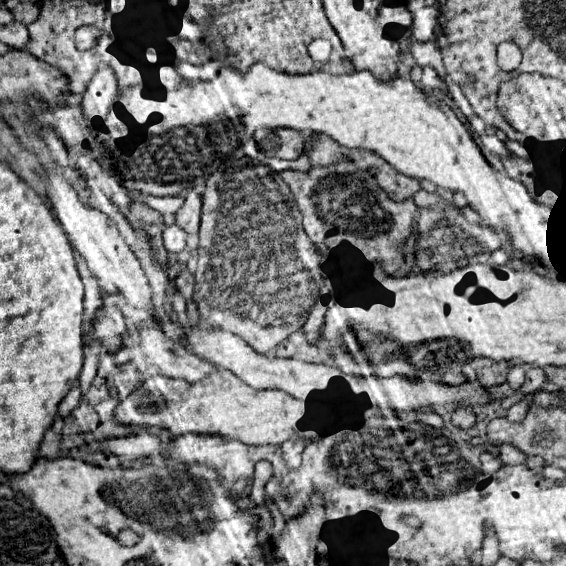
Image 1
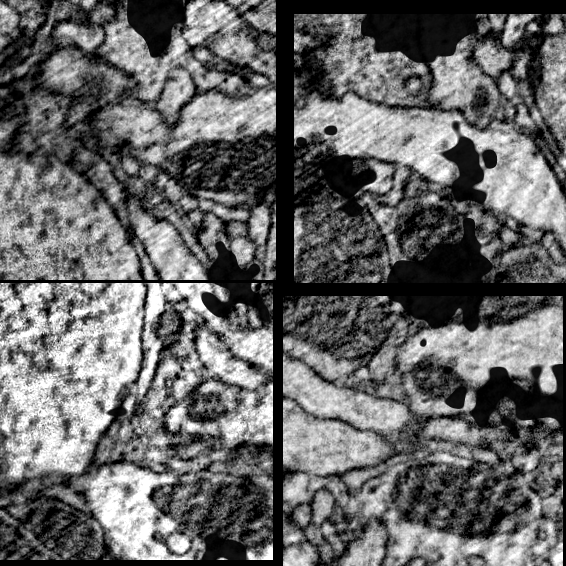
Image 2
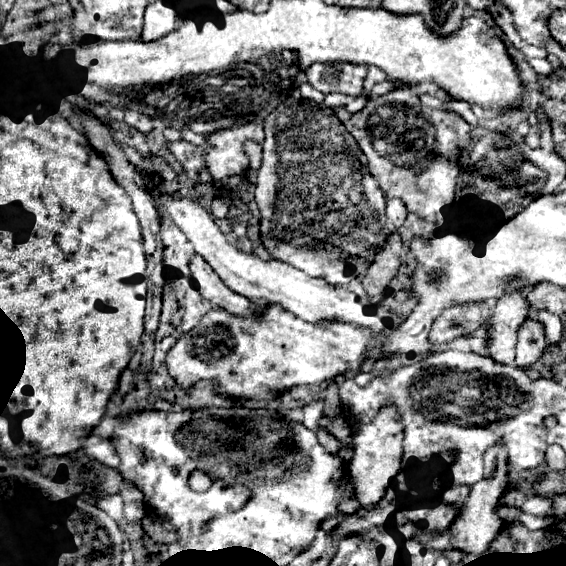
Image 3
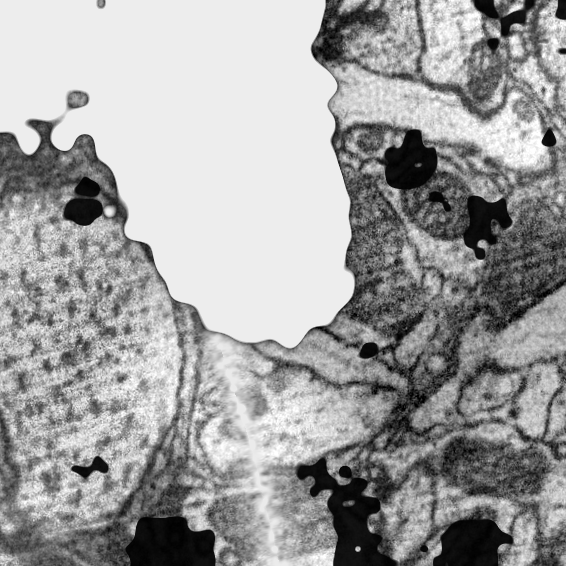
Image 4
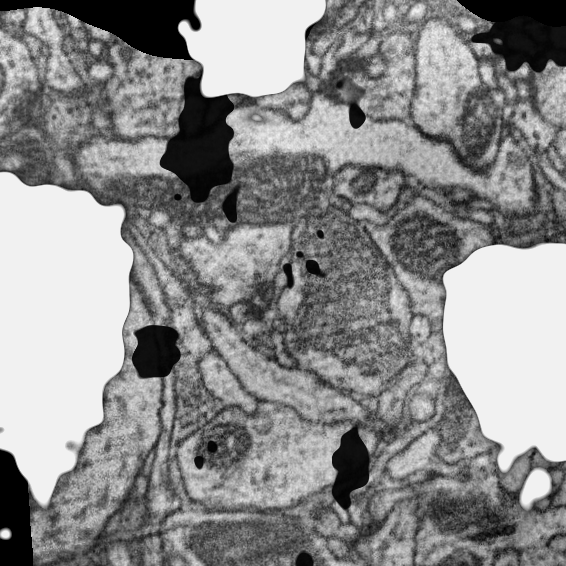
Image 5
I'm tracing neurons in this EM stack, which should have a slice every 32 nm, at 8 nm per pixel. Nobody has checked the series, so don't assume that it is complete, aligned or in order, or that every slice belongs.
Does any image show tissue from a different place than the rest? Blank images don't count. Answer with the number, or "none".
none

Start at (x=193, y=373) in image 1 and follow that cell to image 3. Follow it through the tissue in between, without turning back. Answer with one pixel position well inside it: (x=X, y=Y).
(x=216, y=291)

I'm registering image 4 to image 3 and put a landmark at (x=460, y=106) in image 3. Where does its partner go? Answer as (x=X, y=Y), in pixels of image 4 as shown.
(x=498, y=176)

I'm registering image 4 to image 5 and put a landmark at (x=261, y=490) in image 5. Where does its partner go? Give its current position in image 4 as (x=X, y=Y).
(x=278, y=450)

